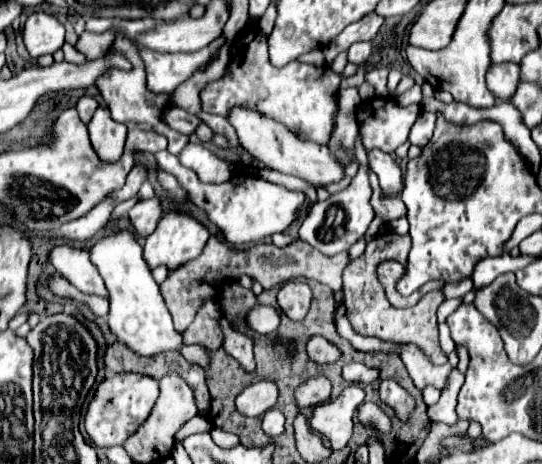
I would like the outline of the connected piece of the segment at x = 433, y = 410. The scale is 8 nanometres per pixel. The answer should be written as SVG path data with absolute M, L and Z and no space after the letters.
M454 368L448 376L448 384L444 386L444 392L438 400L438 404L428 406L428 416L432 422L446 422L446 424L456 424L458 416L456 416L456 396L464 384L464 374Z

